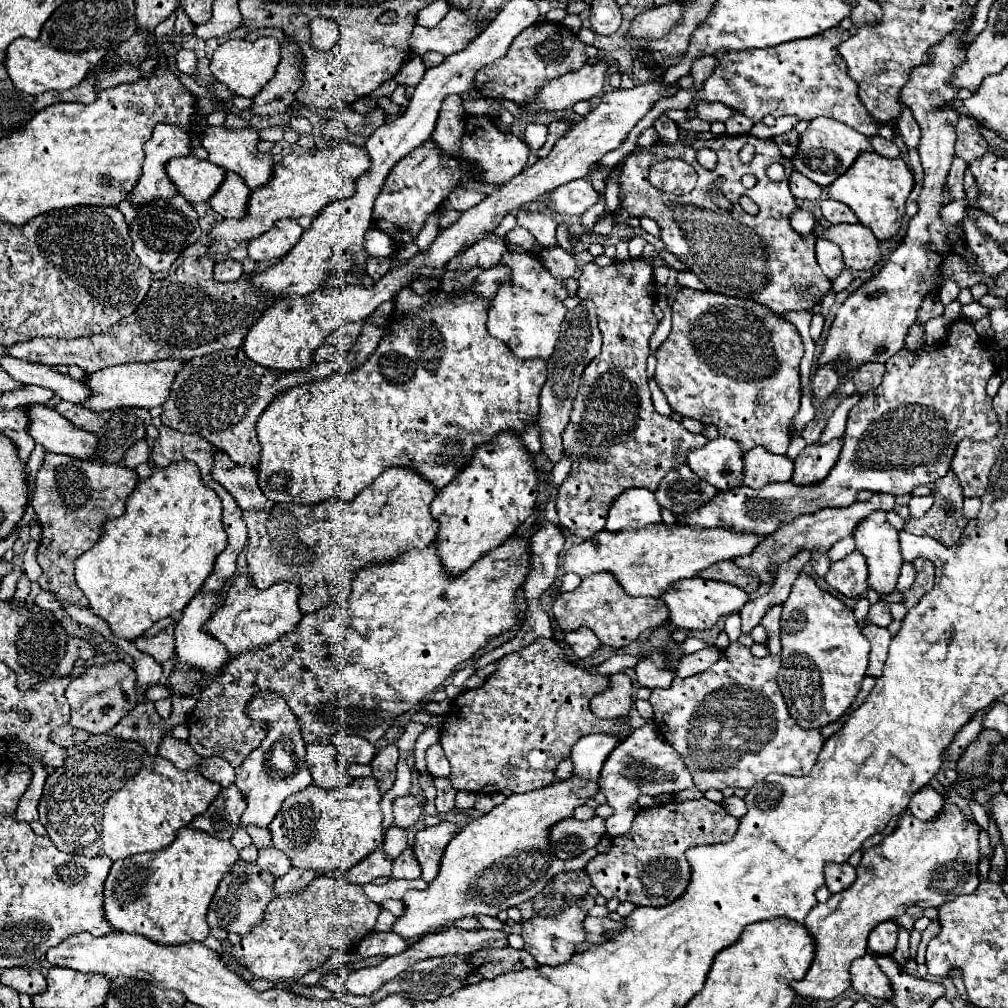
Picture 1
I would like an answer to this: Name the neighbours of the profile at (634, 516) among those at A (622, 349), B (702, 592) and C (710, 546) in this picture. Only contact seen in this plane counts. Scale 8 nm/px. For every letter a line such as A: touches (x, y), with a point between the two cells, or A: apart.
A: touches (620, 494)
B: apart
C: touches (632, 526)

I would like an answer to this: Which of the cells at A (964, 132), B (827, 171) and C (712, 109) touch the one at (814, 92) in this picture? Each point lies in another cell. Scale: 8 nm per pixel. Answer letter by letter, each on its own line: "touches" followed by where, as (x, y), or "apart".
A: apart
B: touches (842, 122)
C: touches (712, 101)

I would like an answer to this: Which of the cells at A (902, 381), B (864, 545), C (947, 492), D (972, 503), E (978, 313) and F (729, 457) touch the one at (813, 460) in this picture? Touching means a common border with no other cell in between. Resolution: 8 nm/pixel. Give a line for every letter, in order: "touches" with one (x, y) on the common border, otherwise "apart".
A: touches (826, 475)
B: apart
C: apart
D: apart
E: apart
F: apart

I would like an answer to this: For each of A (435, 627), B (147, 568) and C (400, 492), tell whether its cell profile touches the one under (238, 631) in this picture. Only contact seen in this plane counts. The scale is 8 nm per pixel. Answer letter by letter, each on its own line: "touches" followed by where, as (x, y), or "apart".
A: touches (270, 643)
B: apart
C: touches (275, 584)

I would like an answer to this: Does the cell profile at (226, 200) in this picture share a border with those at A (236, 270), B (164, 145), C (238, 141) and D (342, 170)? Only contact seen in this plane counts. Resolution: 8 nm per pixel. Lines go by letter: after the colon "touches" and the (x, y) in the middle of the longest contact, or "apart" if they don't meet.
A: apart
B: apart
C: touches (240, 178)
D: touches (246, 209)

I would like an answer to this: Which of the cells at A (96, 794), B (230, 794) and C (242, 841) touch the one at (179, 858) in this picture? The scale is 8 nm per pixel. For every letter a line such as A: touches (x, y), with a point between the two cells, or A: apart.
A: touches (155, 850)
B: touches (208, 833)
C: touches (233, 846)

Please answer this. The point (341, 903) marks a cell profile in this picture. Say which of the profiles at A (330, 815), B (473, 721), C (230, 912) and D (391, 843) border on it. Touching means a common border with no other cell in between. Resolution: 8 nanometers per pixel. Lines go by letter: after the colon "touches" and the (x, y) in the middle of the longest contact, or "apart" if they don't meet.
A: touches (330, 875)
B: apart
C: touches (261, 920)
D: apart

